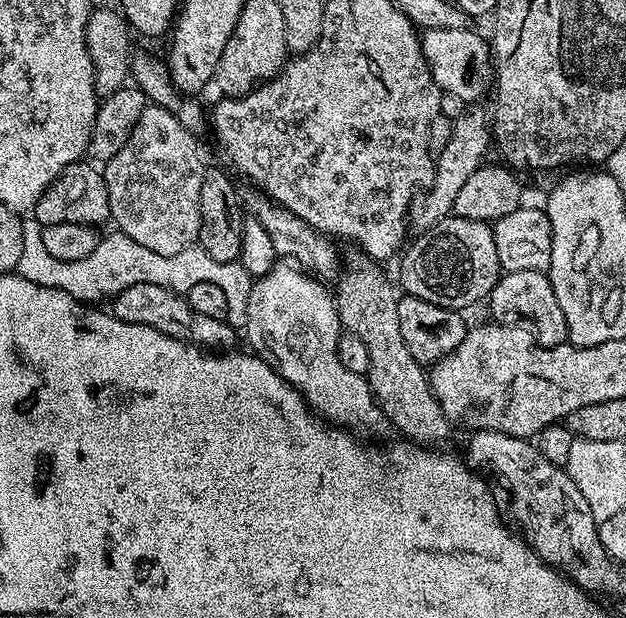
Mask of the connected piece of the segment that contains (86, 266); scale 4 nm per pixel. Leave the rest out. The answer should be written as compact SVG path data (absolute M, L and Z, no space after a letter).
M34 217L23 219L21 261L17 274L25 277L25 281L33 281L33 285L61 289L88 305L98 304L98 299L114 300L116 295L133 285L161 285L170 291L186 293L193 289L193 285L209 281L213 285L221 285L221 289L225 290L231 287L231 281L237 279L237 271L243 267L239 261L213 261L213 257L209 257L209 253L205 253L205 249L198 245L189 246L173 257L165 257L161 253L153 253L153 249L145 249L145 245L137 245L133 237L118 229L112 230L112 235L104 234L97 249L93 249L89 257L81 257L81 261L57 261L57 257L53 257L49 254L49 249L45 249L43 229Z

